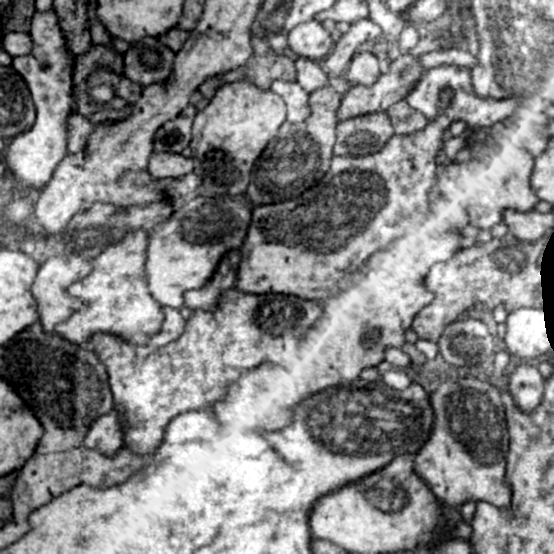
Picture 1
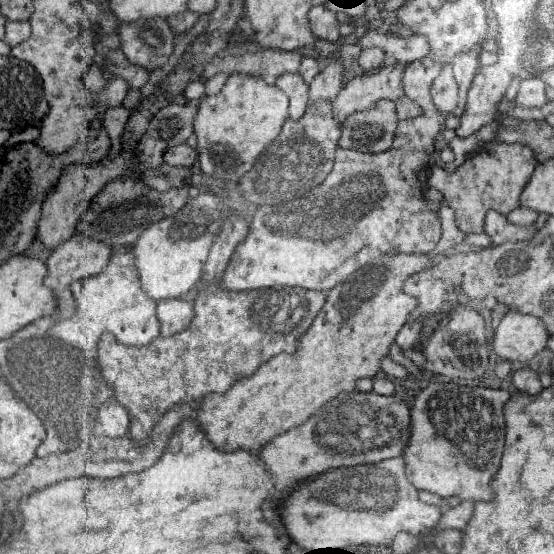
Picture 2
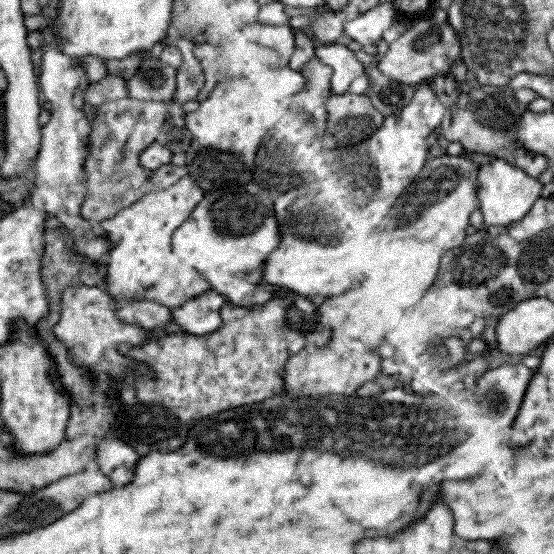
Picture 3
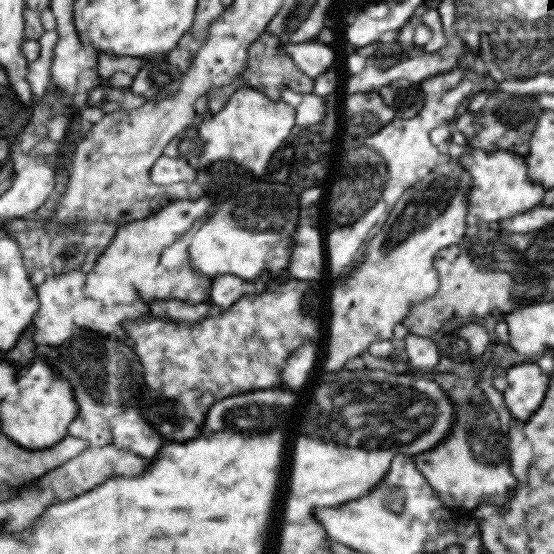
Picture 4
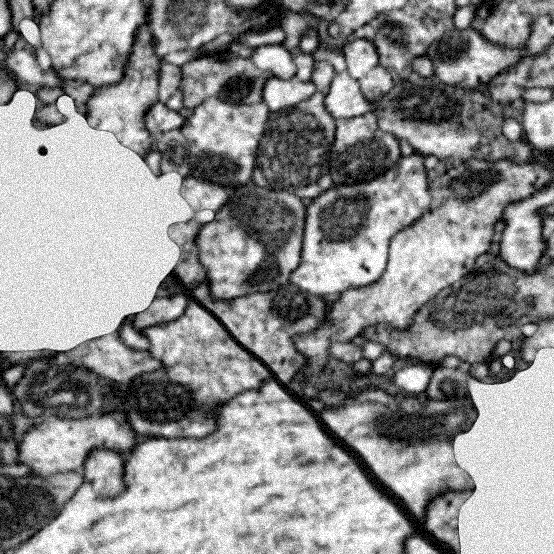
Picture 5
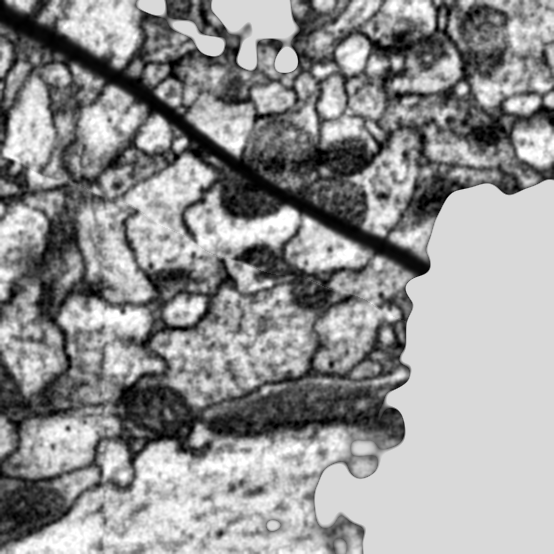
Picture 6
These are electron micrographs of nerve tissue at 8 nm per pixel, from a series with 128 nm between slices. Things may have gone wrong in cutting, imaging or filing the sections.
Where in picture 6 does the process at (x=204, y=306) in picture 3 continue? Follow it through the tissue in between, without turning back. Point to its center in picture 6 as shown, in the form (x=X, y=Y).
(x=185, y=310)

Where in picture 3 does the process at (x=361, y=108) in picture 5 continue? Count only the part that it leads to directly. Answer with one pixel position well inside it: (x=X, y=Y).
(x=347, y=69)

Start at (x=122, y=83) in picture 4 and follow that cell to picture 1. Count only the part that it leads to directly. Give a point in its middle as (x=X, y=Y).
(x=99, y=57)

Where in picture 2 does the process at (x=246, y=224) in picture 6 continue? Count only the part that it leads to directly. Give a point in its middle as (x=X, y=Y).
(x=169, y=255)

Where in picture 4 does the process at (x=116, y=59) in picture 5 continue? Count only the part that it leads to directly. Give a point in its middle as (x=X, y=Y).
(x=144, y=3)

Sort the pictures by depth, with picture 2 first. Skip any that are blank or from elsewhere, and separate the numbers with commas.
2, 1, 4, 3, 6, 5

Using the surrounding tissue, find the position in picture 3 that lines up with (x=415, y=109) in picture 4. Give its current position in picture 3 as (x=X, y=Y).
(x=404, y=110)

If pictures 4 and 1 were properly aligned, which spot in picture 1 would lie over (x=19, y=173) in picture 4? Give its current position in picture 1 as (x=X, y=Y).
(x=17, y=168)

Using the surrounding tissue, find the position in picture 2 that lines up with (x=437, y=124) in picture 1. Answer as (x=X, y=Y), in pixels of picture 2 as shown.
(x=442, y=118)

